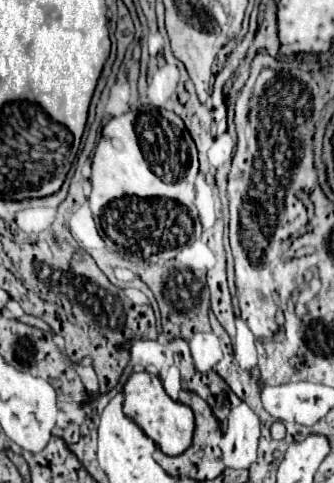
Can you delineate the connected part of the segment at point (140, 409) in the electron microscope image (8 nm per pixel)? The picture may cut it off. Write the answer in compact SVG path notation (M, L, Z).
M147 371L133 373L123 387L123 397L125 397L123 413L131 417L165 455L181 455L183 451L189 449L193 437L193 425L195 425L193 411L189 411L189 407L185 407L183 403L173 401L165 393L159 377L149 375Z

